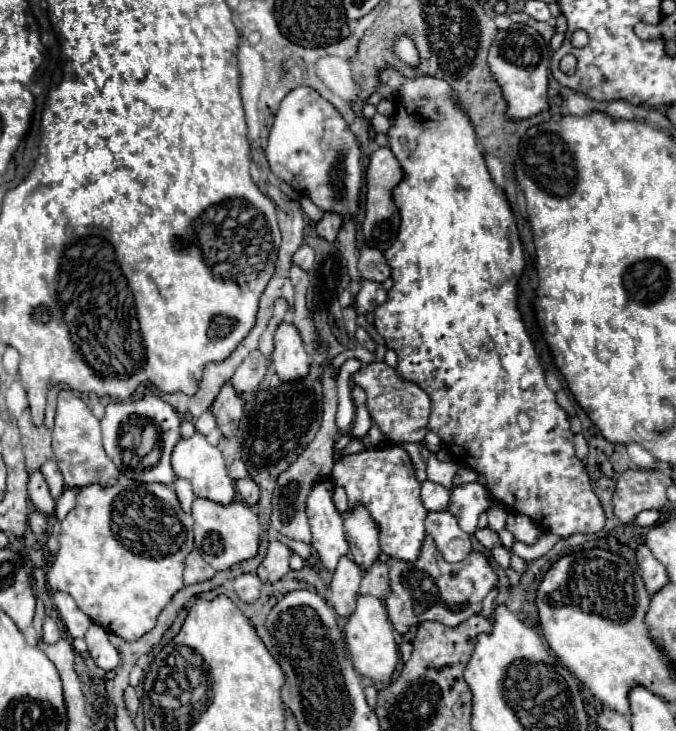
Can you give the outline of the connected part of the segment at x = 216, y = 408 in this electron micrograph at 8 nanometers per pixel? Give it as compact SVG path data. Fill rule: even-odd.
M226 382L218 394L218 398L212 404L212 412L218 420L218 426L226 438L232 438L238 430L238 422L244 414L244 400L236 392L236 388Z

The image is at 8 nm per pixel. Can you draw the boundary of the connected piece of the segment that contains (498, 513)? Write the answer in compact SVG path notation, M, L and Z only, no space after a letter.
M492 508L492 514L488 519L488 526L498 530L498 528L504 528L504 520L506 520L506 510L502 508Z

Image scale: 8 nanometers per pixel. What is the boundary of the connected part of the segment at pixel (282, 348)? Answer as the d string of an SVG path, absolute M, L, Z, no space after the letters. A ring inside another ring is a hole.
M280 322L274 330L272 364L282 382L308 374L308 354L298 328L292 322Z

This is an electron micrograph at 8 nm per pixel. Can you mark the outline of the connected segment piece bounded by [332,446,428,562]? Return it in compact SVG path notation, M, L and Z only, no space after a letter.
M388 446L380 450L364 450L360 454L344 456L332 468L336 486L342 486L348 494L350 506L364 504L380 528L380 550L388 556L414 562L422 546L424 518L428 510L420 500L420 482L414 476L410 456L400 446Z

